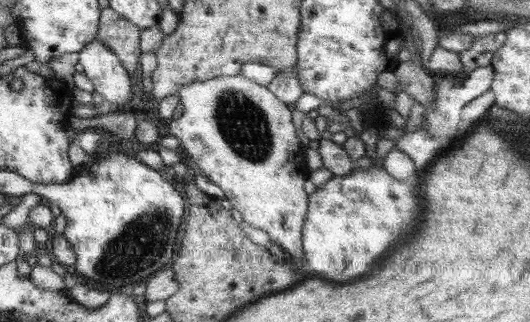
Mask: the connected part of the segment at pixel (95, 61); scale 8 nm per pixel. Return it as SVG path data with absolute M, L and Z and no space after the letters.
M97 39L78 54L78 63L93 82L94 92L102 95L106 102L120 105L122 111L127 111L133 98L133 86L131 76L127 74L117 54Z

